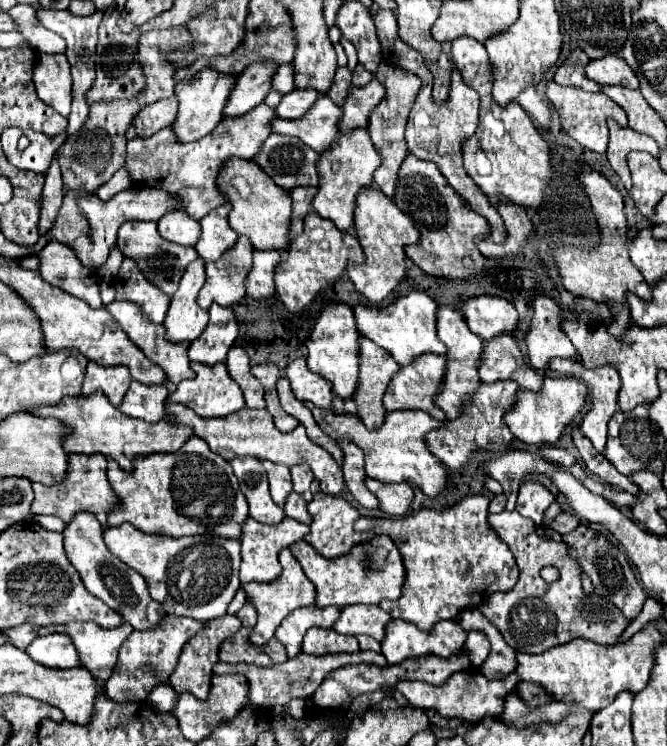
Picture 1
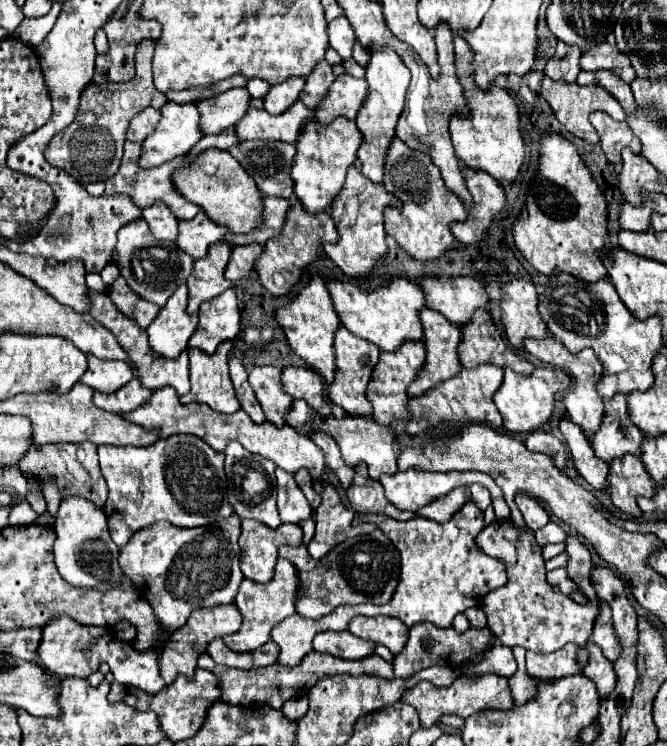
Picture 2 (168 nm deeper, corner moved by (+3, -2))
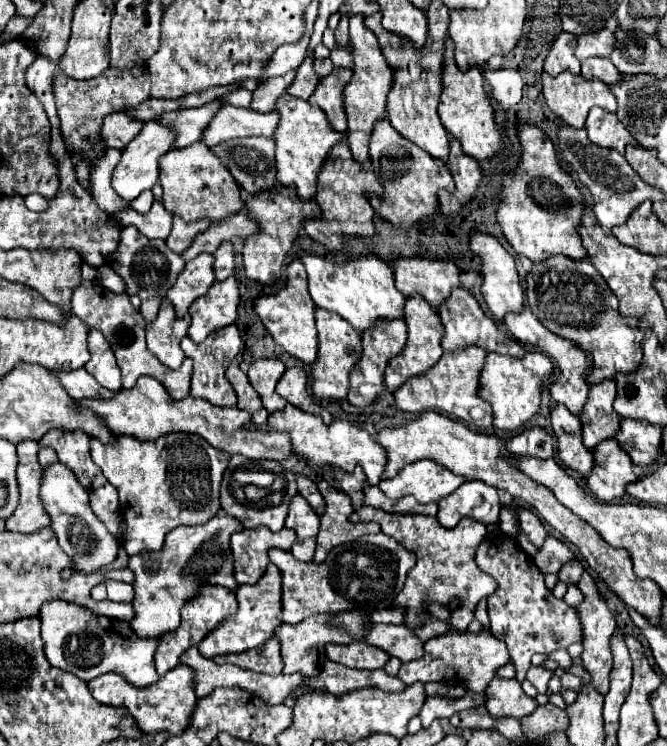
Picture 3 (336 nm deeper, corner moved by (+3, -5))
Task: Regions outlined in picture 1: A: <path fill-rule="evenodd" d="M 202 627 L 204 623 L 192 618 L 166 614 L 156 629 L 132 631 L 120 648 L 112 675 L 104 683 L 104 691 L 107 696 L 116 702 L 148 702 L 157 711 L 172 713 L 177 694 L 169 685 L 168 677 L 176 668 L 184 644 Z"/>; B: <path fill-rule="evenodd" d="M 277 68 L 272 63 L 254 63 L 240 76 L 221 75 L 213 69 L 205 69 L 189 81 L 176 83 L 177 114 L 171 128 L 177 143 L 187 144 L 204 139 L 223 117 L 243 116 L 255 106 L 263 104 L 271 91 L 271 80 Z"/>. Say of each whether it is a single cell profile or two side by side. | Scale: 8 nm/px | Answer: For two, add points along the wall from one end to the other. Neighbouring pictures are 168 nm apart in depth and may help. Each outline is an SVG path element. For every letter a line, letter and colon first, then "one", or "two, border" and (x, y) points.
A: two, border (168, 684), (156, 685), (148, 693), (148, 701)
B: two, border (237, 76), (223, 106), (221, 112), (223, 116)

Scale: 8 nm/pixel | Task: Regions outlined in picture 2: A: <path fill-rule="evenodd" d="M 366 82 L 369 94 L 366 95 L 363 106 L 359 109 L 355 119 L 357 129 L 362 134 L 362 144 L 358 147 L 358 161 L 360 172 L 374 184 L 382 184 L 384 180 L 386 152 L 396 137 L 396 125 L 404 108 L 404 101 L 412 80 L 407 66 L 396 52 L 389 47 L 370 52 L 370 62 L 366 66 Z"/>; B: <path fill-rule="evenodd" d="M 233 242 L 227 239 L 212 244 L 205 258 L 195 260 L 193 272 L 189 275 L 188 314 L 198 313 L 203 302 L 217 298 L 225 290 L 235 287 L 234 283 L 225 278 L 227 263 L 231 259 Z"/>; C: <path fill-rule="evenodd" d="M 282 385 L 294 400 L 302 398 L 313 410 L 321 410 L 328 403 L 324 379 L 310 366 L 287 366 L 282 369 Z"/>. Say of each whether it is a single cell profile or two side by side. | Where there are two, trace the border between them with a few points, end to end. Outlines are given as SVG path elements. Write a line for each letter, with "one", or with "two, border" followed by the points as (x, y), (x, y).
A: one
B: one
C: one

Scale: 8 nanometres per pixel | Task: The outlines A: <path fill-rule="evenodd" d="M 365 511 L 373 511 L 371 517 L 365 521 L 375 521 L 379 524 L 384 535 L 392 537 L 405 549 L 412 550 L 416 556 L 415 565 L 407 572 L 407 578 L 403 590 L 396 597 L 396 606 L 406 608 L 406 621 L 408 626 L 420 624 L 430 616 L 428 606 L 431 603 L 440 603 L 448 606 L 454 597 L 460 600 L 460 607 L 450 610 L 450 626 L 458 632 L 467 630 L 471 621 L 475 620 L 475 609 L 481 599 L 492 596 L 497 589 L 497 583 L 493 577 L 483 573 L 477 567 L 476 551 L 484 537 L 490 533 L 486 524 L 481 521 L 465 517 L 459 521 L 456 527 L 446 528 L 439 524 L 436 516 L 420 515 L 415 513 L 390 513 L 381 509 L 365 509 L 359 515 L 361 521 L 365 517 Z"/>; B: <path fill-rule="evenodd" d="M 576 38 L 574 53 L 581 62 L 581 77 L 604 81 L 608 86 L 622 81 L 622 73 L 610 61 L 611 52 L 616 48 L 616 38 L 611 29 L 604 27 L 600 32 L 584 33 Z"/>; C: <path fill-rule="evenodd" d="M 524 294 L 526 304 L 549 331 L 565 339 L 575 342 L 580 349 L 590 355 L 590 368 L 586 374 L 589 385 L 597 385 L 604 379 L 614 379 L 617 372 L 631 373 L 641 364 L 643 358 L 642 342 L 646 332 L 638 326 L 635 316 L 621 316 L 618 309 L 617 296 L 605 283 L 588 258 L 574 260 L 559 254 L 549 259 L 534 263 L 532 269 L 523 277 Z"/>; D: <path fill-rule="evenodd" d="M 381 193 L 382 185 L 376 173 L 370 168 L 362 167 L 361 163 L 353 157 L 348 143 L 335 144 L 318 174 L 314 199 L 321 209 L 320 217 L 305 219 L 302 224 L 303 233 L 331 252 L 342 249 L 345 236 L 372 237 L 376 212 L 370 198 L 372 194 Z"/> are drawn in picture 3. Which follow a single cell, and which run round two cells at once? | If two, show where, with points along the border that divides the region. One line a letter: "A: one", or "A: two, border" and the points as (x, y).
A: one
B: two, border (609, 58), (605, 56), (591, 56), (581, 62)
C: one
D: one

